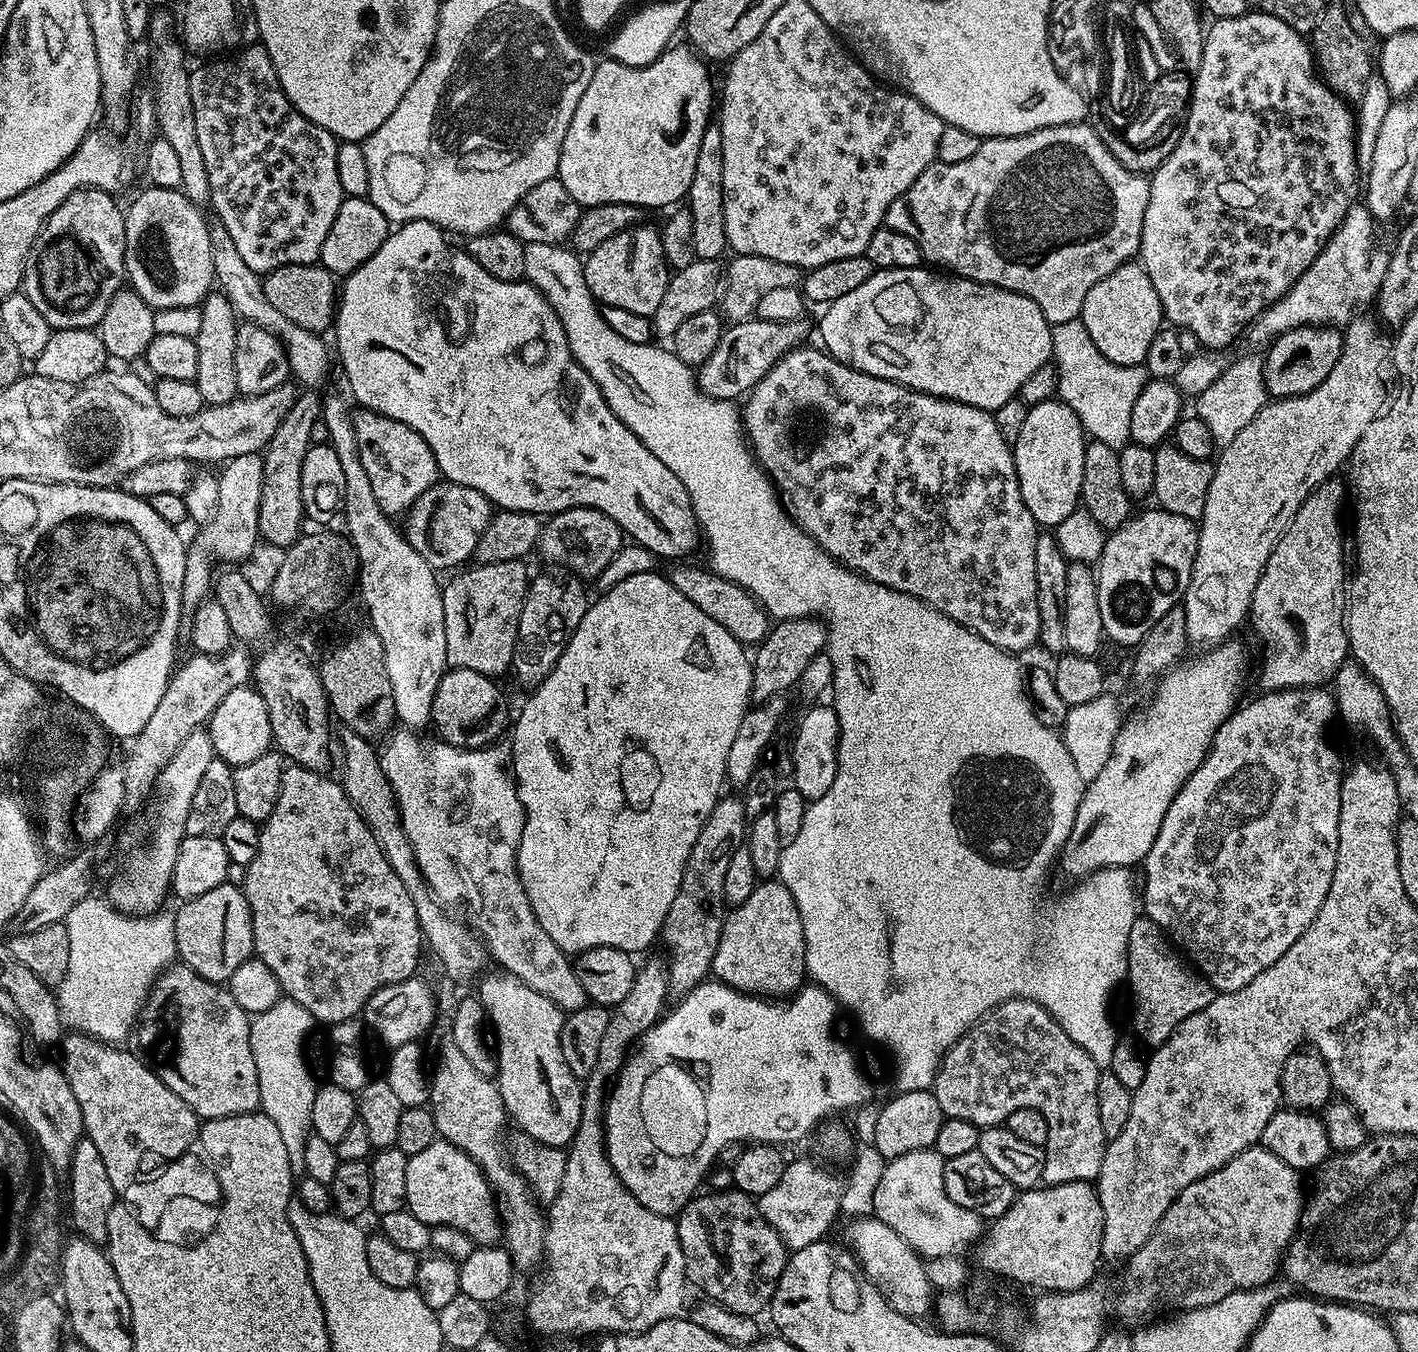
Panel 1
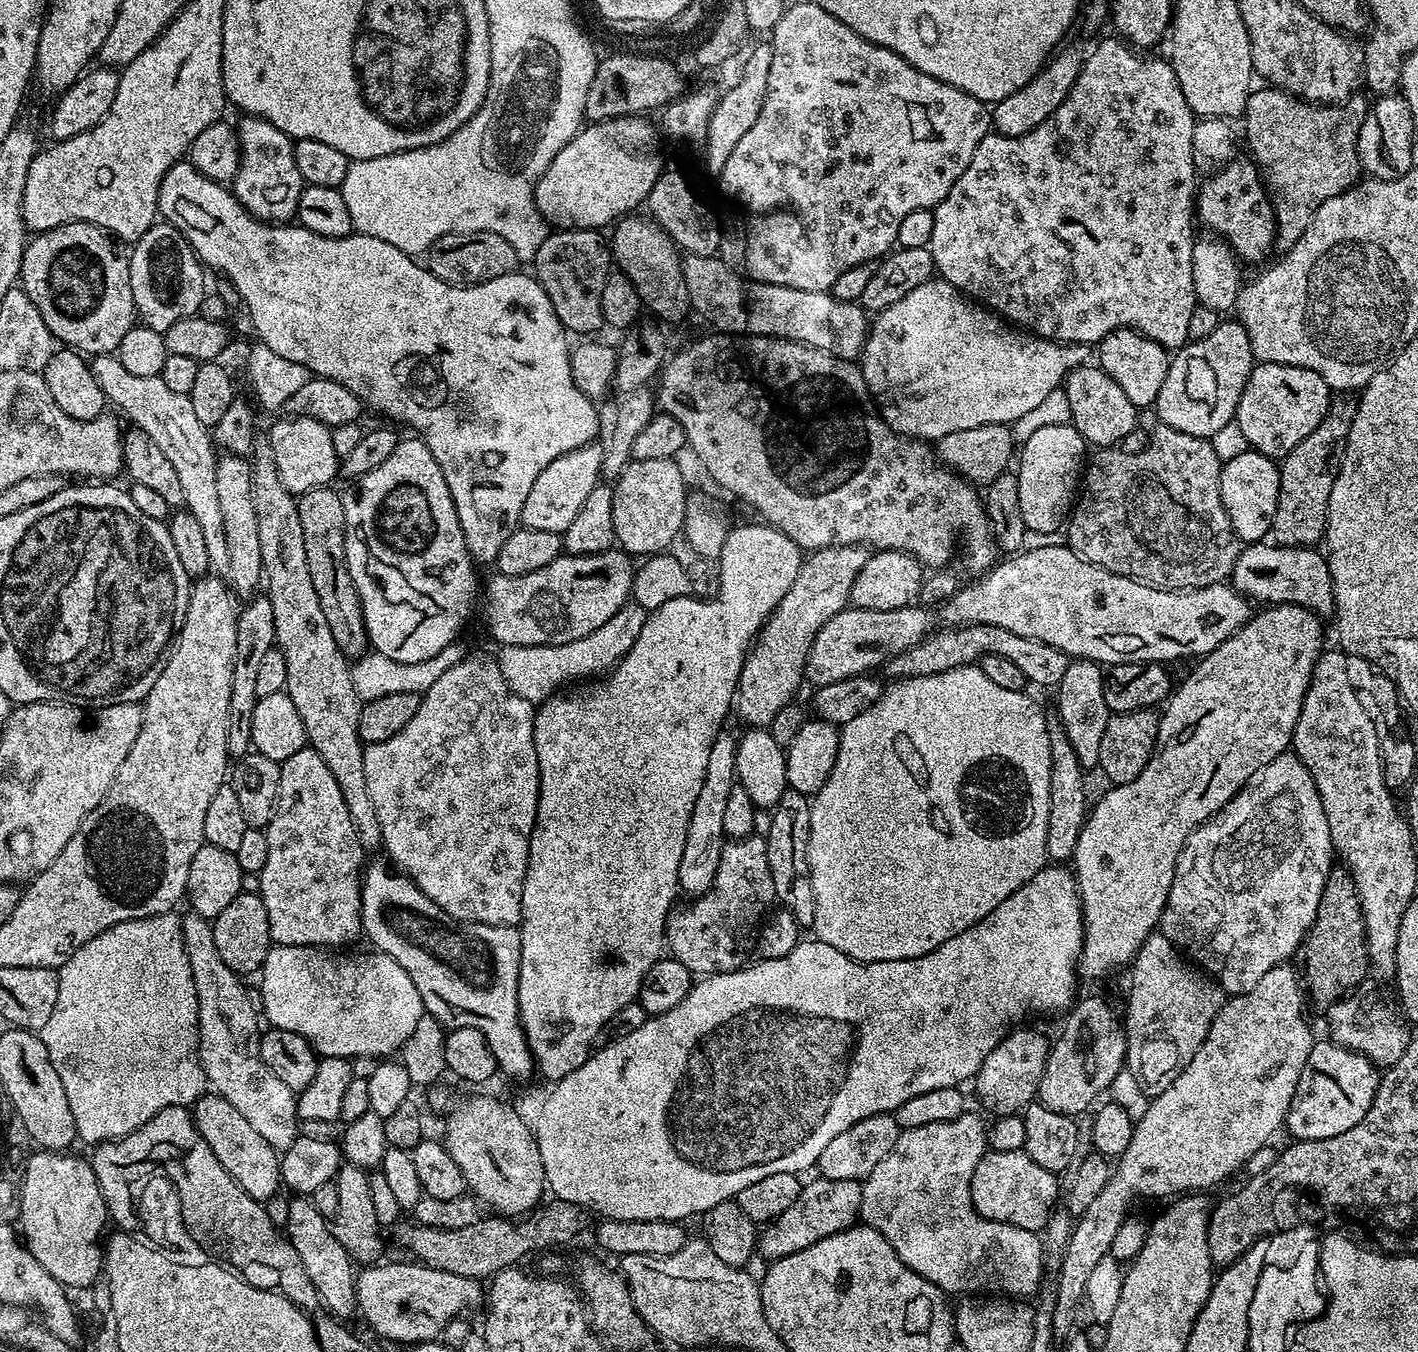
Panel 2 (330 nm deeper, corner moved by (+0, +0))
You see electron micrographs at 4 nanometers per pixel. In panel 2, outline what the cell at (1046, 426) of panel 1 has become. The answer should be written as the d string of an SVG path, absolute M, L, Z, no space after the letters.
M1063 424L1042 426L1042 430L1034 430L1030 438L1022 441L1021 448L1024 449L1018 452L1020 472L1015 473L1015 478L1024 527L1029 533L1037 534L1061 531L1078 499L1078 489L1086 467L1086 442L1077 428Z

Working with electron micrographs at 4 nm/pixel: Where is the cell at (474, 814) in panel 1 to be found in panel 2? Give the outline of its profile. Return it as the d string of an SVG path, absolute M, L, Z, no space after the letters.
M465 658L459 660L454 666L450 666L450 670L446 670L446 674L442 674L442 678L438 678L438 682L434 682L434 686L430 686L428 691L423 693L420 705L418 706L418 714L414 714L414 718L410 718L410 722L406 722L406 726L402 730L398 730L398 734L394 734L394 738L386 738L386 742L378 742L365 747L364 761L366 762L366 787L370 790L370 799L374 802L374 810L378 813L378 826L382 826L382 838L384 839L383 851L388 851L387 859L391 861L395 867L399 869L403 875L412 880L418 890L422 890L422 894L426 894L426 898L430 898L430 902L434 902L445 916L456 922L465 924L485 924L486 926L510 926L517 927L522 918L522 886L526 878L526 866L528 865L528 851L530 850L530 838L534 830L534 822L538 814L538 794L540 793L540 775L538 774L538 754L534 746L534 718L536 713L534 705L526 698L518 698L518 694L514 694L514 690L510 690L510 686L506 686L506 678L502 678L502 670L500 669L499 659L492 660L471 660Z

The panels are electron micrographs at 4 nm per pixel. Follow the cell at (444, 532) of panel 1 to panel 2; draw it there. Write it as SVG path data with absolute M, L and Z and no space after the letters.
M593 442L562 454L562 458L554 458L554 462L534 478L534 486L530 486L530 494L526 494L526 502L522 506L520 524L530 530L564 533L566 526L574 522L578 510L582 510L582 502L586 502L590 490L598 487L596 478L601 477L604 449L603 443Z

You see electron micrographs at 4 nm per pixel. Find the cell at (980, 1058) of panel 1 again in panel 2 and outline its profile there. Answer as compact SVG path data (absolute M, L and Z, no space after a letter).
M1017 1026L986 1054L974 1077L976 1096L986 1111L996 1116L1015 1116L1023 1113L1036 1100L1036 1091L1048 1061L1049 1037L1032 1028Z

